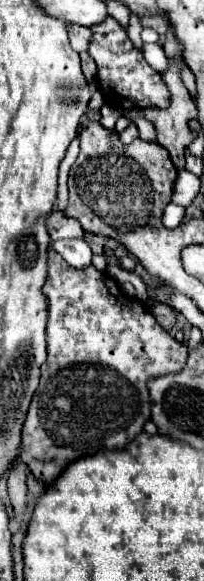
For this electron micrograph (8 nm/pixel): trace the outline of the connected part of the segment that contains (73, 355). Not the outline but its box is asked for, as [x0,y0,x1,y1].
[21,249,187,485]

